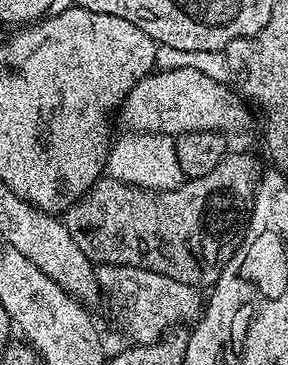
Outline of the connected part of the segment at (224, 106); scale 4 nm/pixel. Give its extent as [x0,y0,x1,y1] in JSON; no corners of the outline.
[118,66,249,136]

